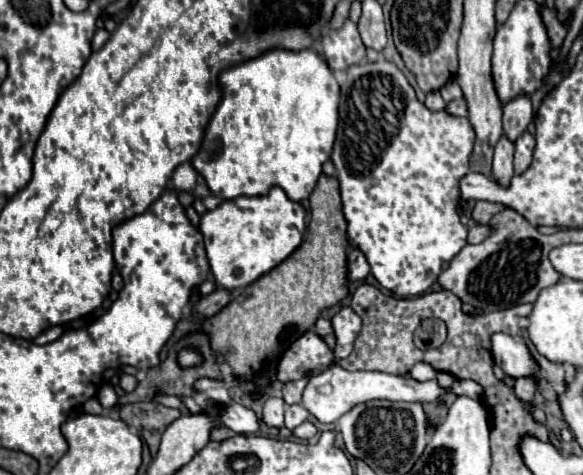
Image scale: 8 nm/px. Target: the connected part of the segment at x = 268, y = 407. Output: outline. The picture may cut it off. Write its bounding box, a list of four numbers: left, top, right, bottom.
[262,397,286,427]

